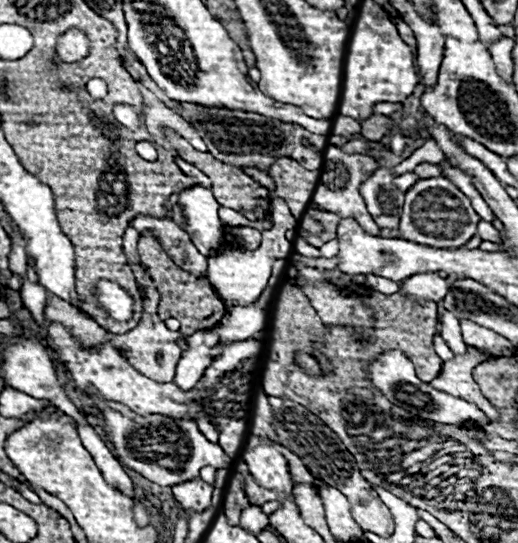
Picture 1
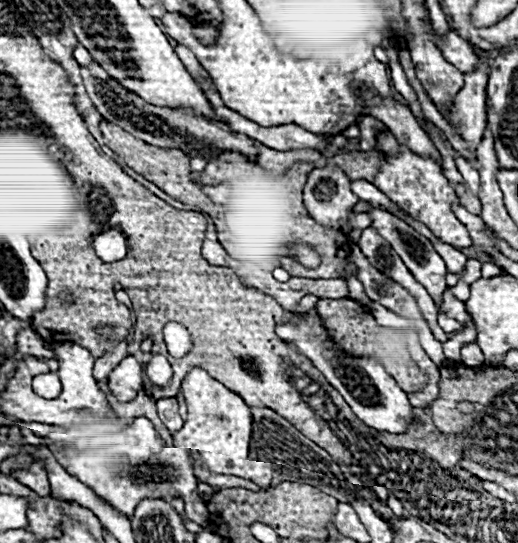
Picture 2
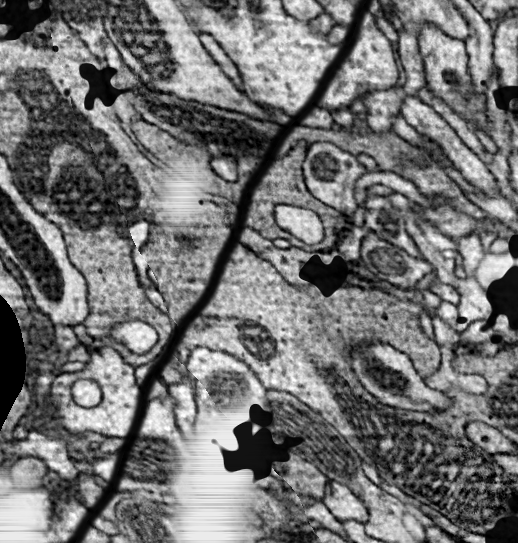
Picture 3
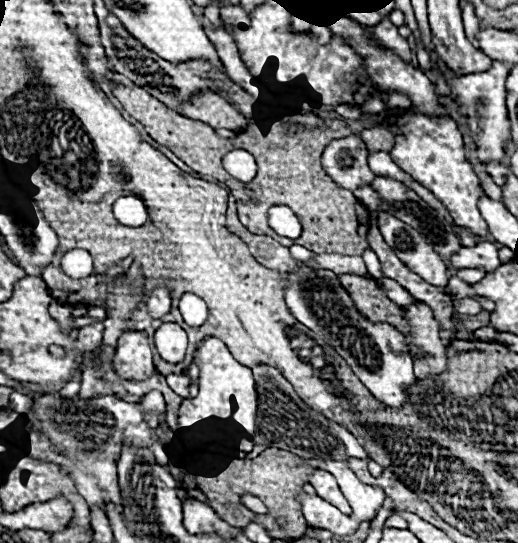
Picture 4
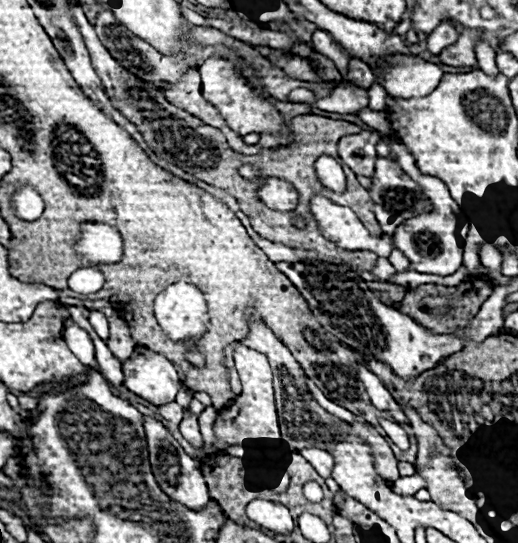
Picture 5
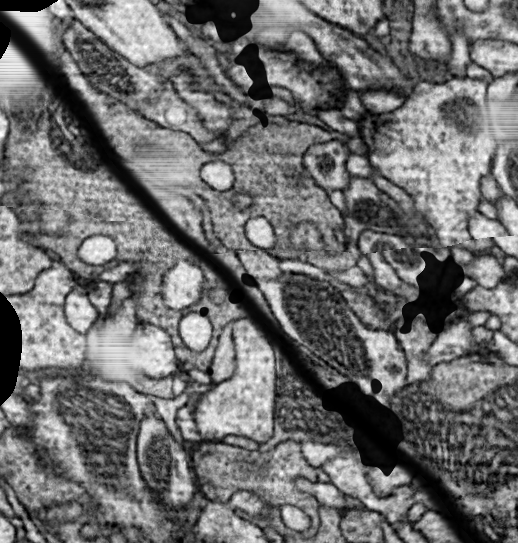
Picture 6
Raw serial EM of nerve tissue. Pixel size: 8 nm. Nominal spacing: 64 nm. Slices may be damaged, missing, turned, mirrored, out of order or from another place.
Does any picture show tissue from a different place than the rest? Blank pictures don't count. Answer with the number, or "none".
none

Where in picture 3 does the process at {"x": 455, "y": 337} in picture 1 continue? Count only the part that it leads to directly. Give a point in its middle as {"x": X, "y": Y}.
{"x": 450, "y": 312}

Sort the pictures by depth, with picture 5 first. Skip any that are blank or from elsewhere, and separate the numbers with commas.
5, 6, 4, 2, 3, 1

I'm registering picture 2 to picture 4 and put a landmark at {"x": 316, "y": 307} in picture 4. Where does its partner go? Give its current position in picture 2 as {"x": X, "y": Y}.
{"x": 302, "y": 333}

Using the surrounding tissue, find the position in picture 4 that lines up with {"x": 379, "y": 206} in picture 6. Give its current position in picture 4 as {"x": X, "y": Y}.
{"x": 399, "y": 197}

